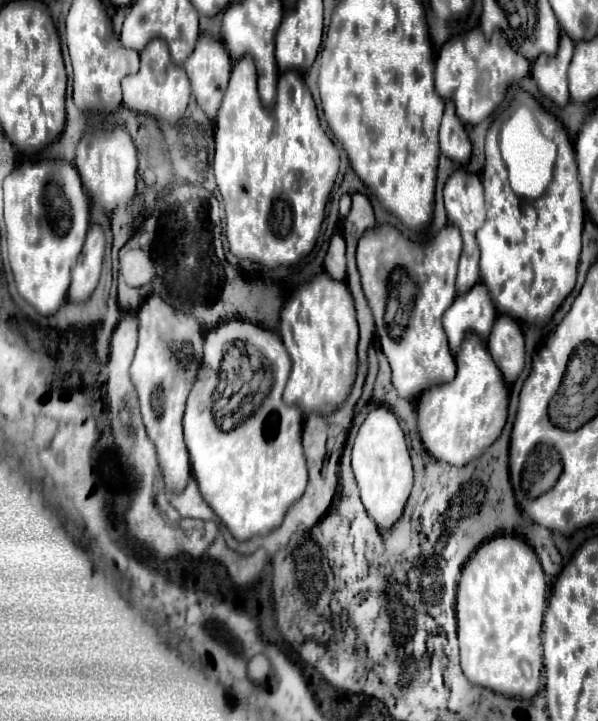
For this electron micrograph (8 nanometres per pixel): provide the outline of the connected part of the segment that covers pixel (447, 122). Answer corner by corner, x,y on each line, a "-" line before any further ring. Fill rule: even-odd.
446,102
444,118
440,124
440,150
444,156
458,164
466,164
470,158
472,146
464,130
464,124
456,116
456,108
452,106
452,102

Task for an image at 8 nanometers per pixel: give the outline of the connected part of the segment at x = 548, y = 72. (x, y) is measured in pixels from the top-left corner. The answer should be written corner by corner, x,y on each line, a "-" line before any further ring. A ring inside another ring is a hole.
562,32
560,36
560,48
556,56
540,54
536,62
532,64
532,78
536,80
540,92
554,100
558,106
566,106
570,102
568,98
568,66
572,60
574,42
568,38
568,34

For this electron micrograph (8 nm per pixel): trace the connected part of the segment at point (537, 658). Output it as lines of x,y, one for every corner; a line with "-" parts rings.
496,536
484,542
464,564
458,584
460,664
472,684
504,696
532,698
542,674
542,614
546,576
534,548
518,536

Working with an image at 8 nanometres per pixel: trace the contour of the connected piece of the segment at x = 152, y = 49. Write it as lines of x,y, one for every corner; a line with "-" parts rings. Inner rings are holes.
160,38
148,42
144,54
140,54
140,70
122,80
122,90
124,90
124,104
128,108
142,114
150,114
154,118
168,120
170,124
176,124
184,116
192,94
184,68
176,66
172,58
168,58
168,44
160,42

